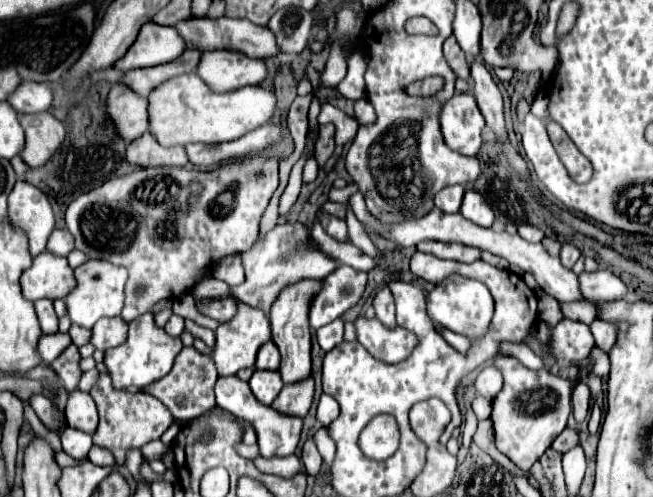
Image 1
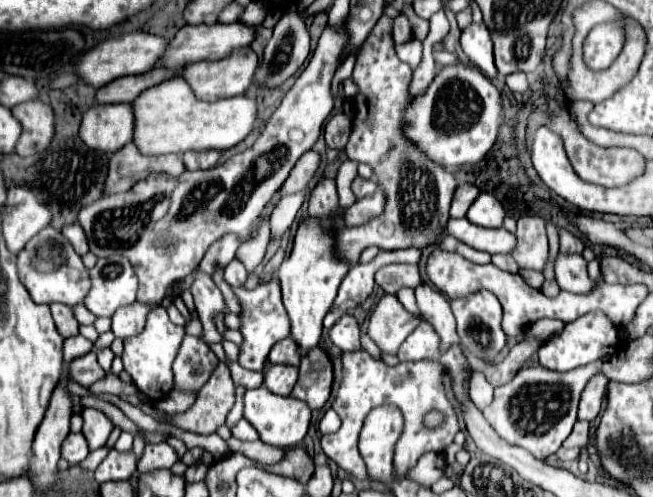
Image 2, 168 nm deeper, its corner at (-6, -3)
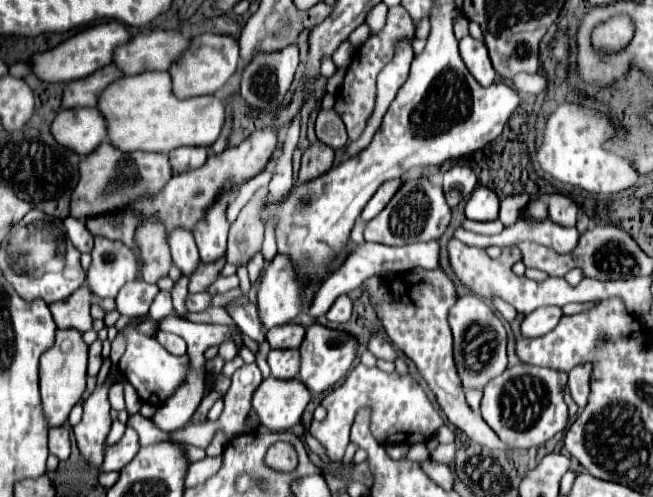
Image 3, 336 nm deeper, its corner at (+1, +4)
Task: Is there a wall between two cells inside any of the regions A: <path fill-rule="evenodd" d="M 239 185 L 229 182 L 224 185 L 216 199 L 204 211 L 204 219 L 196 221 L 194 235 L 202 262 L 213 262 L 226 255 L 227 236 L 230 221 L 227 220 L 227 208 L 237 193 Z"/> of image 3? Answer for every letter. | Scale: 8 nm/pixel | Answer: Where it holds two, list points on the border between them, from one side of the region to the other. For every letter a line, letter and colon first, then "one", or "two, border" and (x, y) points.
A: one

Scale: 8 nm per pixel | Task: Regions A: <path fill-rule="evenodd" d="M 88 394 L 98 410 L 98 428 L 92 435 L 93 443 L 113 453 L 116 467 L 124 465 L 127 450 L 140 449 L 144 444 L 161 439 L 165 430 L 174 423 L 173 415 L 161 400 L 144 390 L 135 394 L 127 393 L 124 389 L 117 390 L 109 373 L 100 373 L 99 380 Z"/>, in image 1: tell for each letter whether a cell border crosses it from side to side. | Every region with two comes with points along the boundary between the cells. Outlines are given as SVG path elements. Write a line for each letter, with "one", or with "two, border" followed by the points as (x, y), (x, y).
A: one

